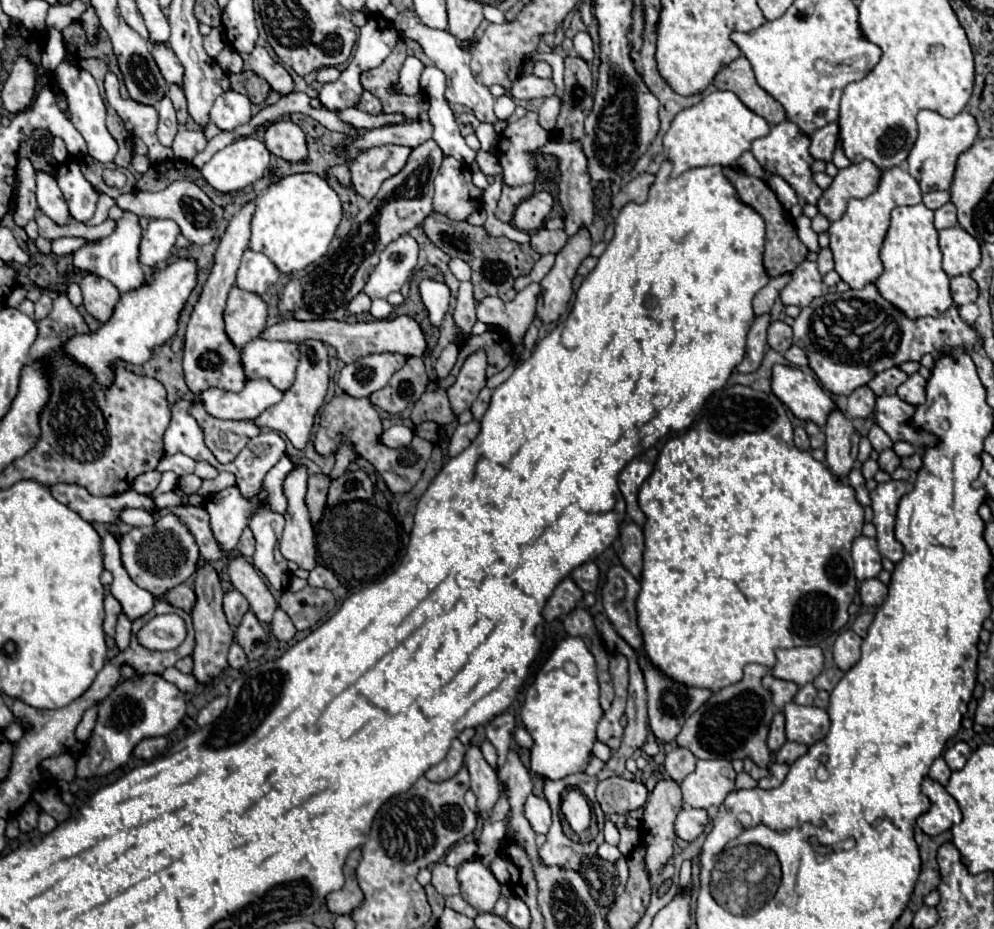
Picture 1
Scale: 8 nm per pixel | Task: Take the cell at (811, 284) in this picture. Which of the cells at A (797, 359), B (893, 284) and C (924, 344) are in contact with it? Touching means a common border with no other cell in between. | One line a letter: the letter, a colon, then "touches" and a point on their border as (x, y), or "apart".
A: apart
B: apart
C: touches (813, 300)

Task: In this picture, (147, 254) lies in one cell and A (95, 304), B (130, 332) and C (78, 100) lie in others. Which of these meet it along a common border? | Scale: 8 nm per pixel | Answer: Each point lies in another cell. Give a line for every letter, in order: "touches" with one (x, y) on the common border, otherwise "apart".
A: apart
B: touches (157, 266)
C: apart

